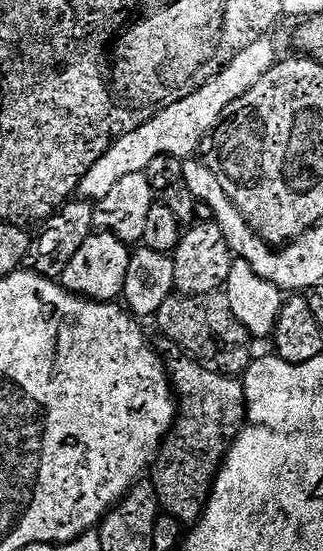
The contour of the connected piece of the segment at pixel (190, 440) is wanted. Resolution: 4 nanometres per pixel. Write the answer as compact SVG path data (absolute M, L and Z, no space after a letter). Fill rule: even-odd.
M167 337L156 338L153 341L155 351L163 358L167 376L177 394L177 412L174 424L149 466L149 479L164 514L182 523L194 523L202 517L219 466L243 428L247 401L243 398L243 383L238 376L227 376L208 368Z

